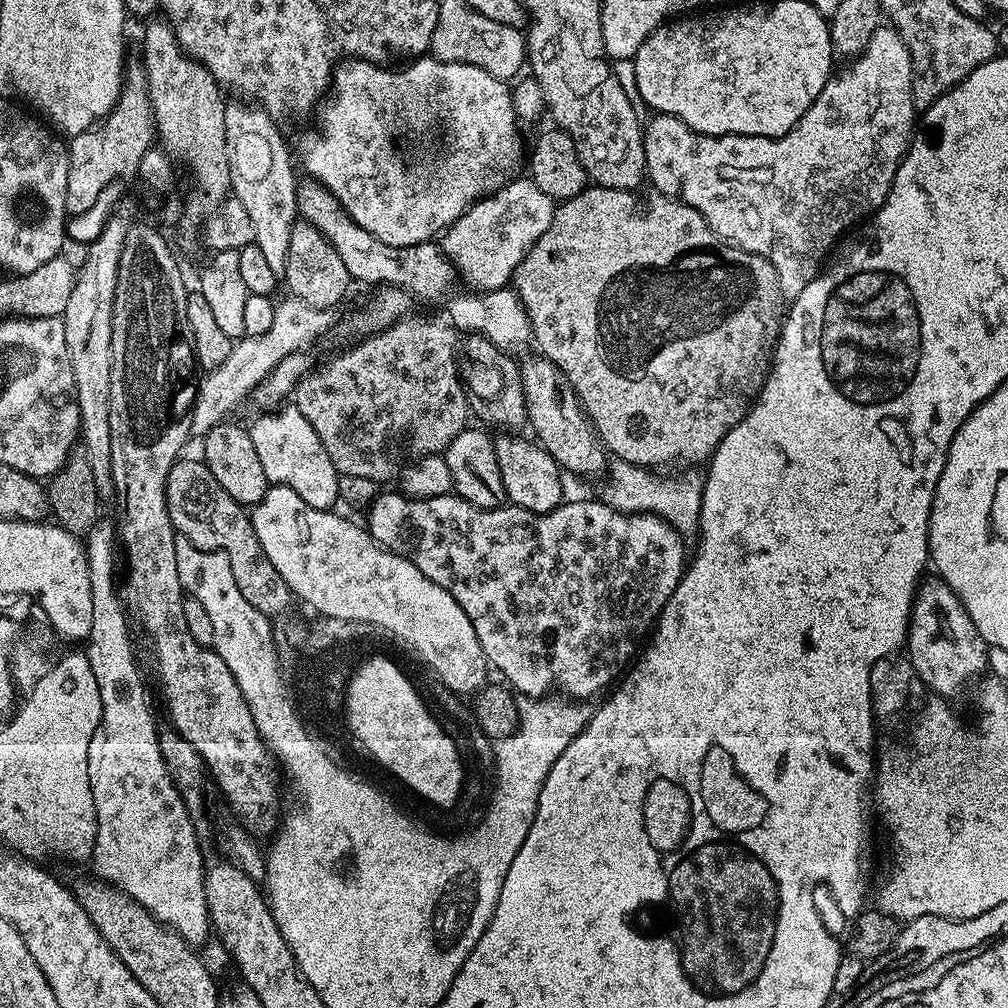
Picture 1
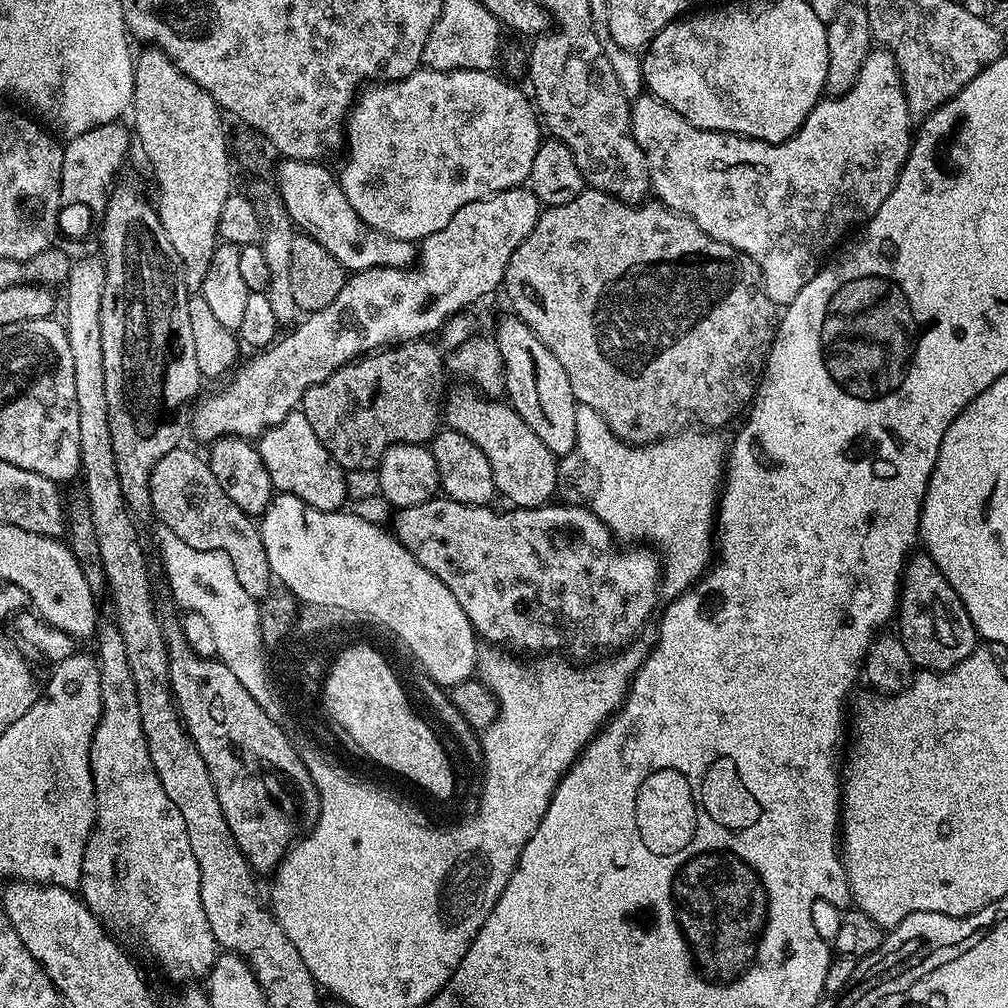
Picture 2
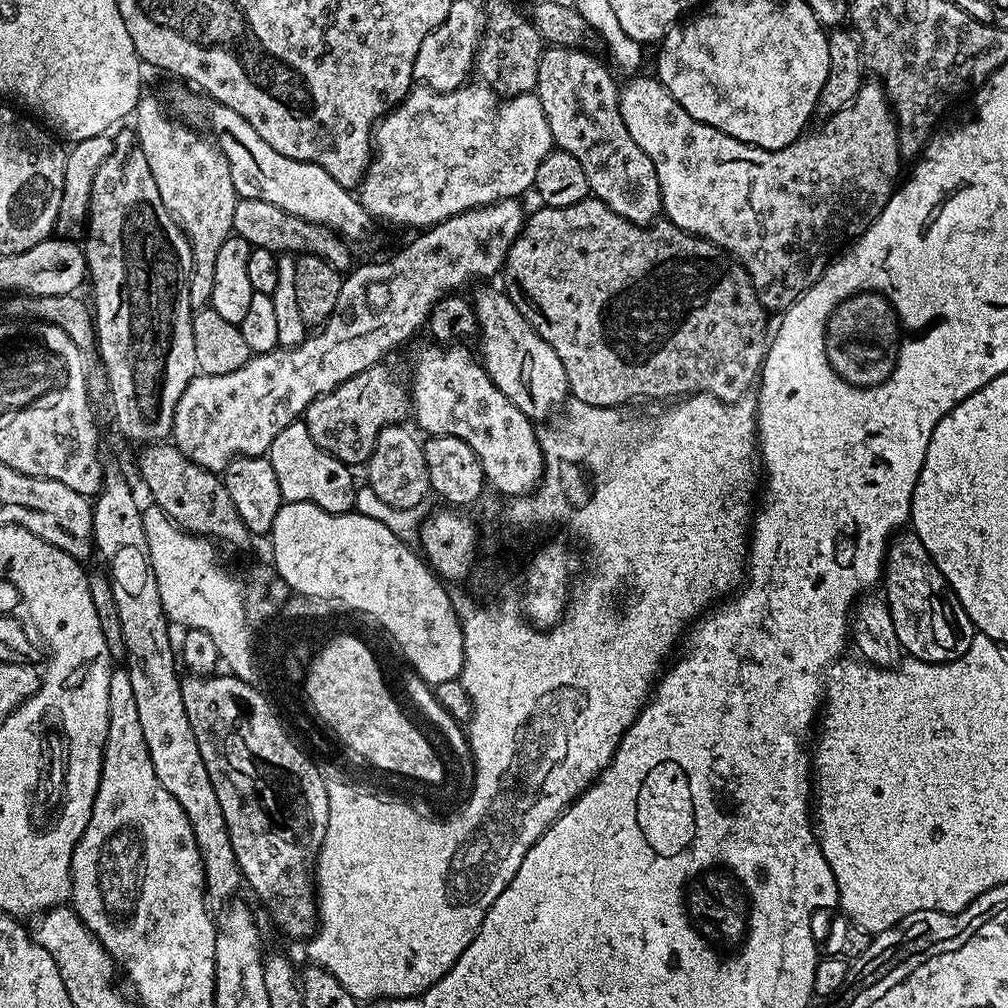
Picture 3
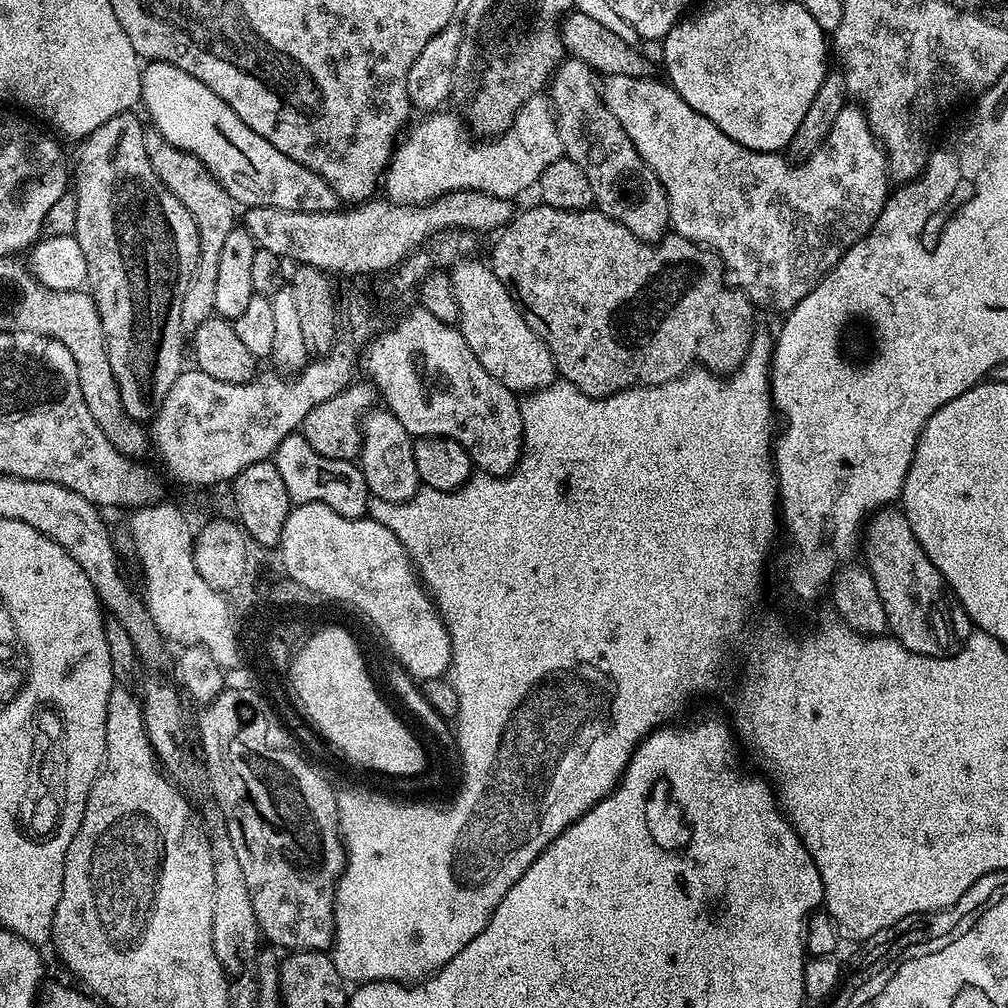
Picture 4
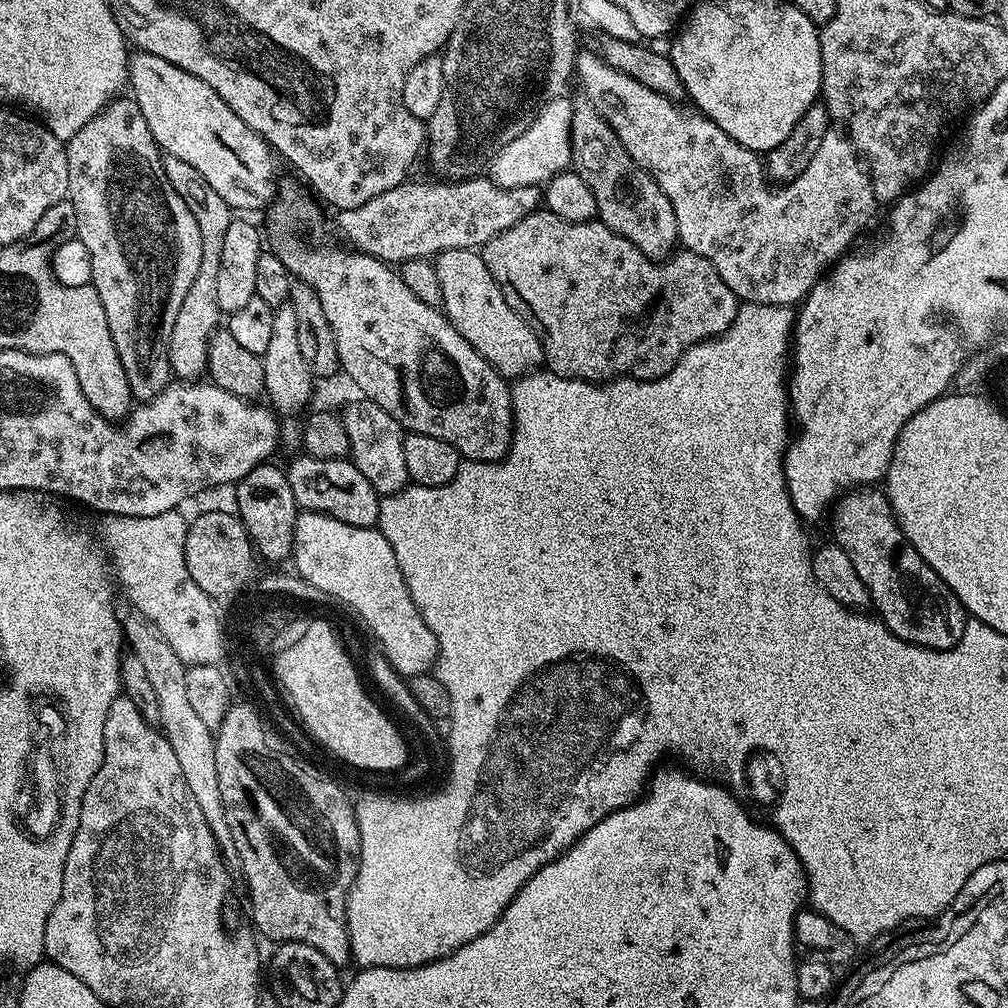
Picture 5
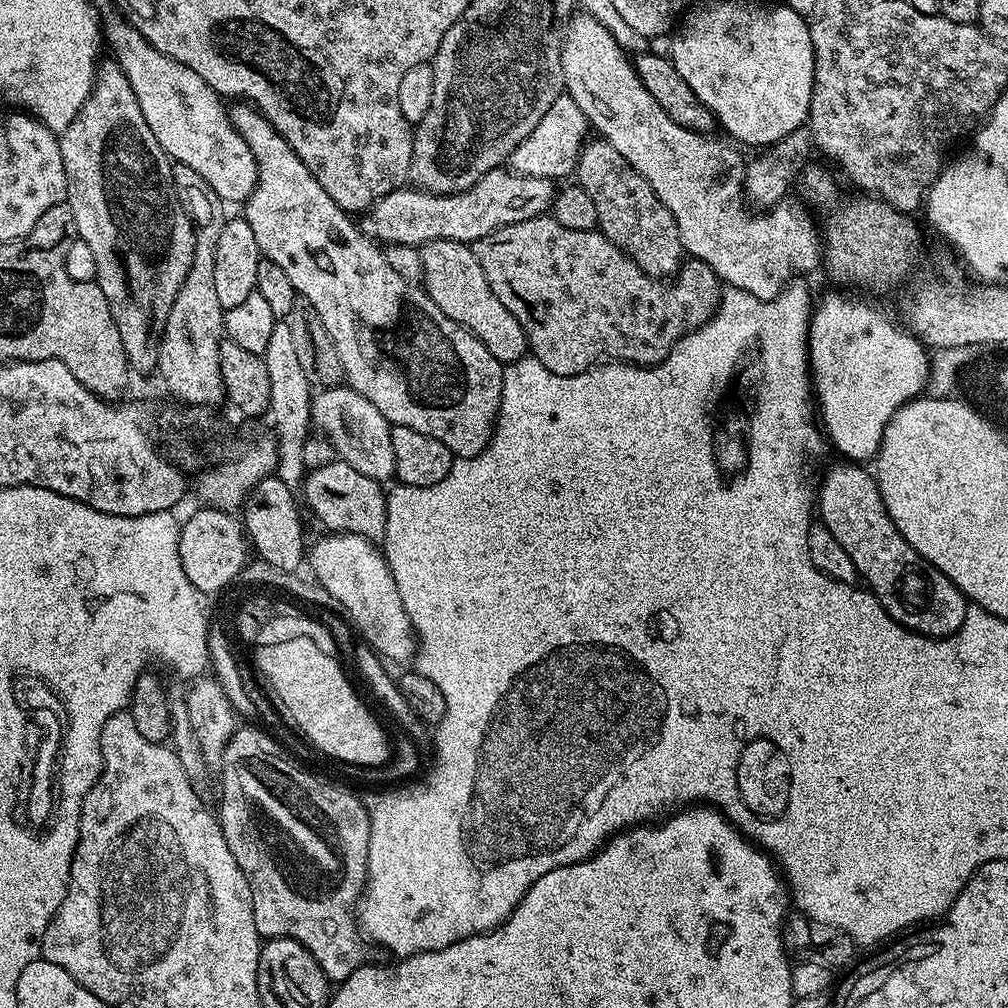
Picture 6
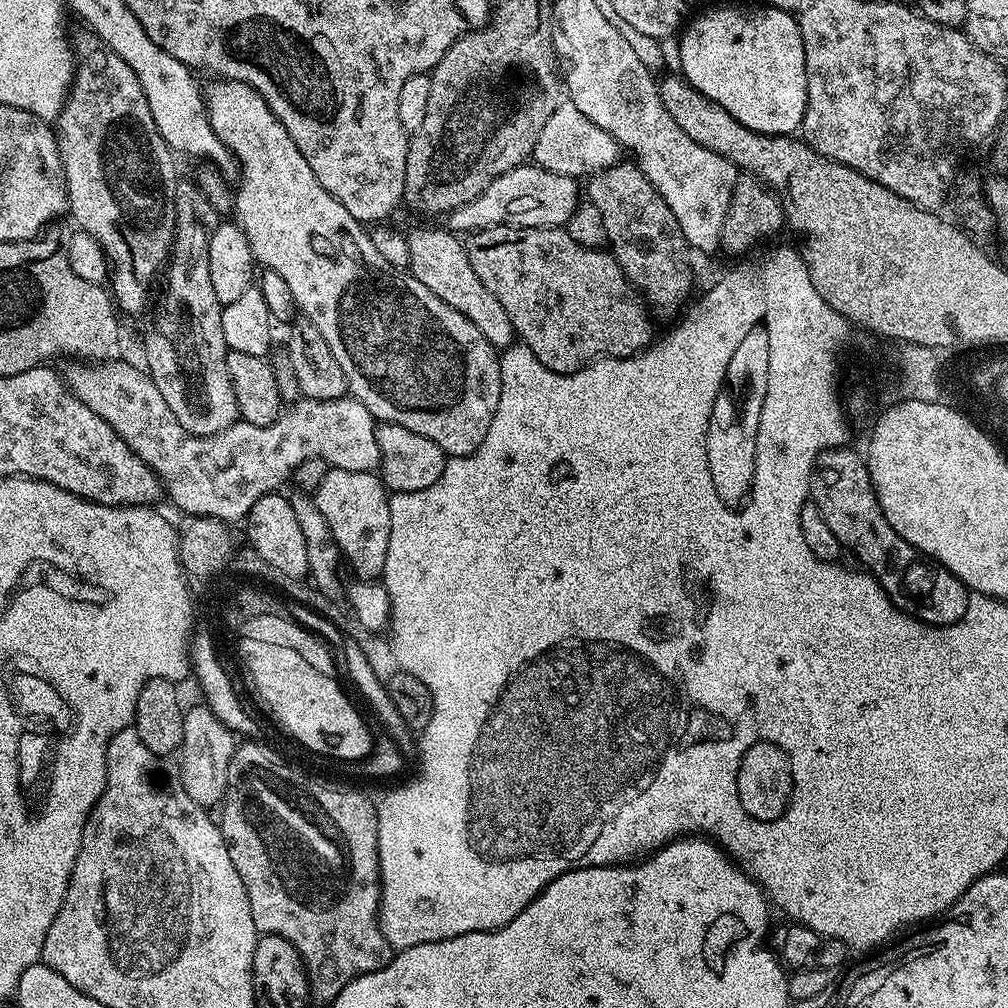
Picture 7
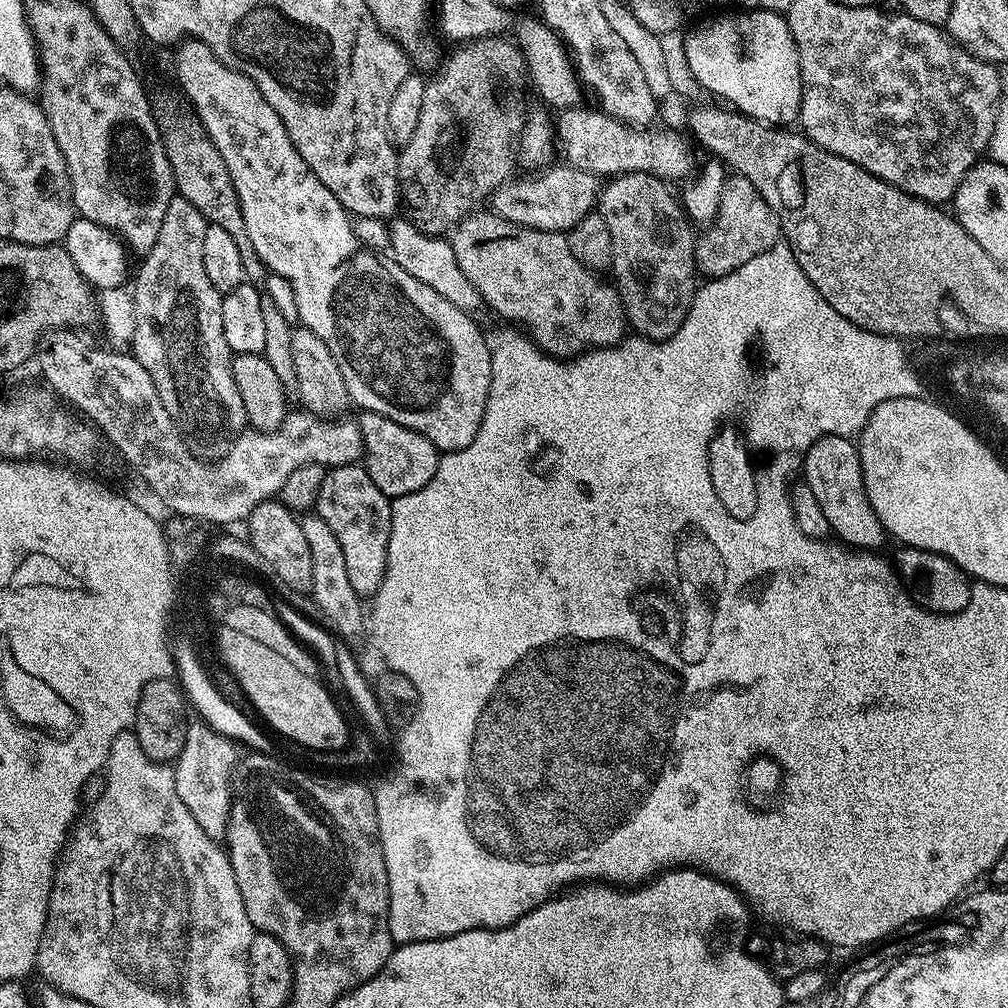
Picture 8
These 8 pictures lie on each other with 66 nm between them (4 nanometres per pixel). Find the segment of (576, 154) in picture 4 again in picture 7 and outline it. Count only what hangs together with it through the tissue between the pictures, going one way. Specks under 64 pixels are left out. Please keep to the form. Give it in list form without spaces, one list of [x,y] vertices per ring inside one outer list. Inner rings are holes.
[[[613,162],[602,171],[593,172],[586,184],[587,199],[602,210],[604,234],[607,243],[612,243],[611,254],[629,284],[649,305],[664,312],[674,311],[692,288],[692,267],[697,257],[690,251],[670,206],[666,206],[643,170],[632,162]]]

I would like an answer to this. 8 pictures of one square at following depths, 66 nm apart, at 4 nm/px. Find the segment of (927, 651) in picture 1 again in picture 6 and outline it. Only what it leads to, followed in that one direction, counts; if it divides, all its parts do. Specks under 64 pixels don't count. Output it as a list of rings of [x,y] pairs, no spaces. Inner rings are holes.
[[[839,463],[825,474],[824,481],[820,484],[819,523],[826,525],[830,534],[834,534],[834,538],[838,538],[838,546],[842,546],[842,550],[846,550],[846,554],[850,554],[850,562],[854,562],[857,577],[861,581],[865,580],[863,583],[866,585],[867,591],[879,600],[884,608],[884,613],[895,624],[899,624],[902,628],[909,628],[910,631],[917,632],[920,636],[935,636],[937,638],[953,636],[966,618],[970,607],[969,601],[964,599],[958,586],[954,586],[954,582],[950,582],[950,578],[946,578],[946,574],[942,574],[942,570],[928,564],[916,553],[914,546],[910,546],[910,542],[906,542],[906,538],[902,538],[898,526],[894,526],[894,522],[882,502],[882,494],[876,485],[875,475],[869,469],[867,472],[864,469],[867,467],[861,466],[859,463]]]

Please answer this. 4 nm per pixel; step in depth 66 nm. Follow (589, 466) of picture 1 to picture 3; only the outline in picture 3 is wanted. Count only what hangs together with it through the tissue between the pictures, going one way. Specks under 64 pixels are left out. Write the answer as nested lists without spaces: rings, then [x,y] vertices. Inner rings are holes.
[[[484,288],[474,297],[480,336],[479,359],[494,386],[498,386],[498,390],[502,390],[502,394],[522,410],[522,414],[534,422],[547,421],[570,396],[562,358],[558,358],[558,354],[554,354],[554,346],[550,346],[550,342],[541,338],[534,326],[526,322],[507,292],[496,288]]]

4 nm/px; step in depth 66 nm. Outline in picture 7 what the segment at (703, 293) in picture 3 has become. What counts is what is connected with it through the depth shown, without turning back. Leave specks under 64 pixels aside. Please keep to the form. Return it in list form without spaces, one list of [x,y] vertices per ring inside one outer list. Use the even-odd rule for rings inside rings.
[[[495,224],[492,228],[483,228],[481,232],[473,232],[467,237],[466,247],[470,266],[474,266],[474,274],[478,274],[478,278],[482,278],[482,286],[486,286],[486,290],[490,290],[490,294],[494,294],[494,298],[498,298],[498,302],[502,302],[502,310],[506,310],[510,314],[513,333],[535,354],[538,362],[542,362],[550,370],[563,376],[569,376],[571,372],[576,372],[579,368],[588,367],[597,358],[635,356],[653,343],[652,324],[648,321],[647,314],[644,313],[645,305],[625,278],[623,270],[618,266],[611,251],[586,248],[583,244],[579,244],[563,227],[517,228],[515,224]]]

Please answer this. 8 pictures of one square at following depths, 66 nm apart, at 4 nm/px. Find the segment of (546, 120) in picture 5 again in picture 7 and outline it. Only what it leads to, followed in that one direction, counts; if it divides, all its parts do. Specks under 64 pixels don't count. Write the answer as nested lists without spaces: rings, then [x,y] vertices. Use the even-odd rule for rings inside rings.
[[[561,102],[554,114],[550,114],[550,122],[542,126],[542,134],[538,134],[538,142],[532,150],[531,159],[548,172],[566,174],[573,178],[587,178],[614,162],[612,148],[614,149],[614,141],[609,132],[590,122],[590,118],[586,118],[586,114],[578,110],[578,106]]]

